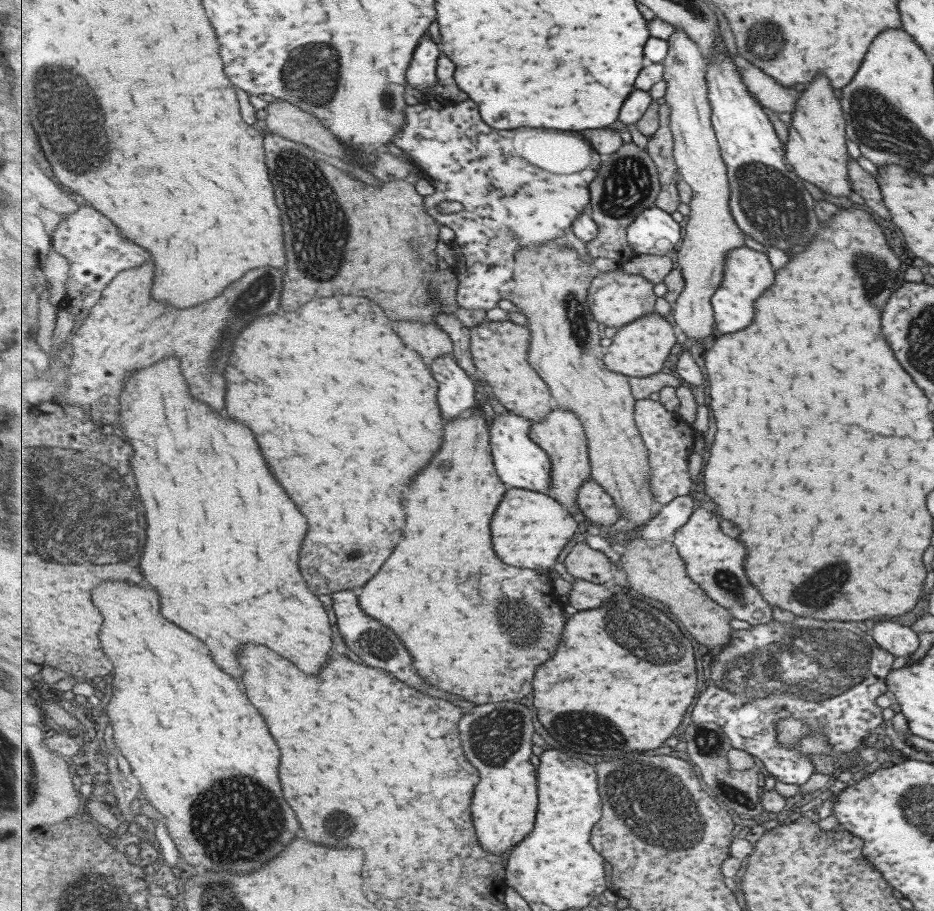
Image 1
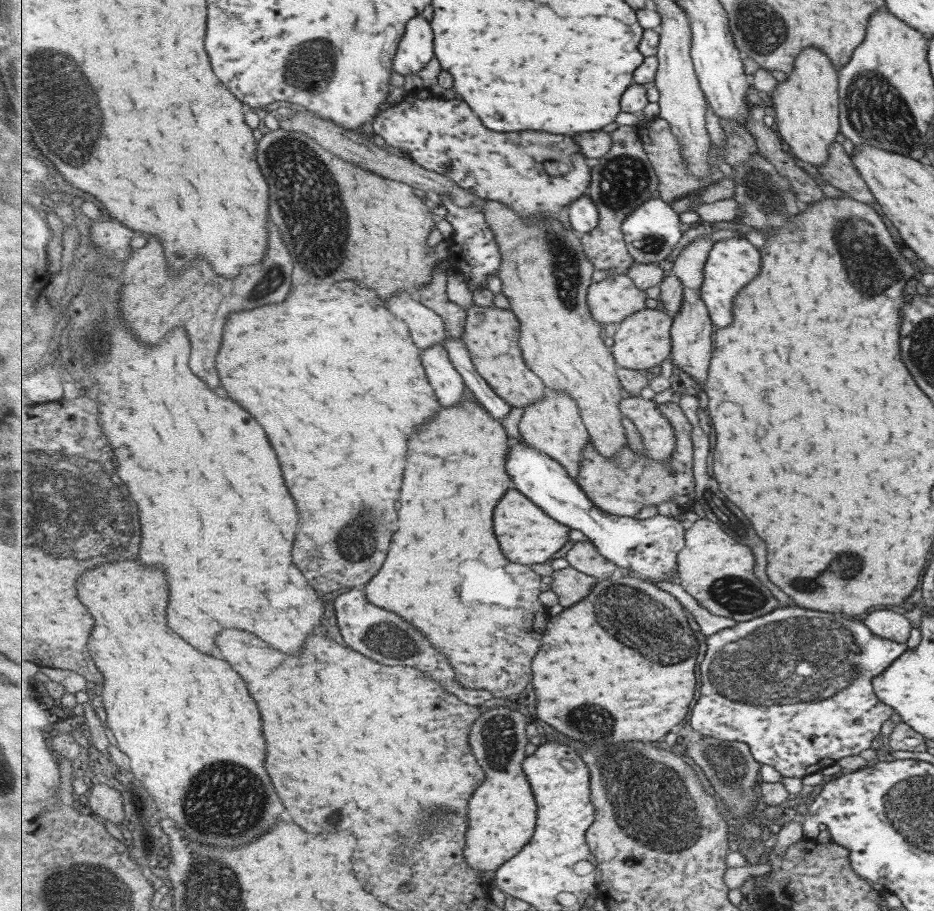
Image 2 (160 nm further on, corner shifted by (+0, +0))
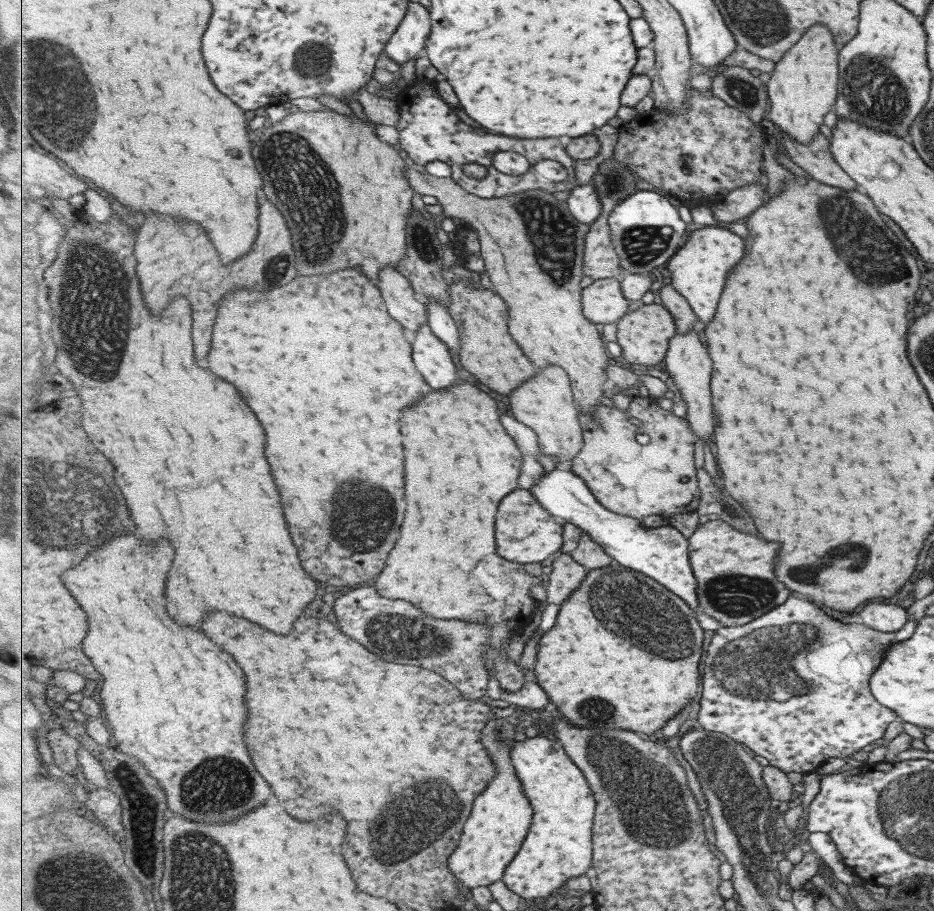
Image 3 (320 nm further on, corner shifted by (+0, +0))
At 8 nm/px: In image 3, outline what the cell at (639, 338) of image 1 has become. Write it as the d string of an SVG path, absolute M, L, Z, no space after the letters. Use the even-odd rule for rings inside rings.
M661 302L643 304L636 311L627 313L617 323L618 345L622 349L622 356L639 368L657 368L663 364L670 351L671 340L679 333L675 317Z

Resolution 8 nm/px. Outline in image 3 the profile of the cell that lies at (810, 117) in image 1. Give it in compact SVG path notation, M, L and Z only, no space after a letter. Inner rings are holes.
M827 26L811 28L795 48L789 48L779 62L775 64L767 83L771 108L766 118L773 122L783 134L801 144L810 143L817 132L817 126L827 114L829 106L836 102L838 96L837 46Z

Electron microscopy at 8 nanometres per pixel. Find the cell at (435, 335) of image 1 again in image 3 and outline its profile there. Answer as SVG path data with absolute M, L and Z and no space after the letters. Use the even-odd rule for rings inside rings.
M385 267L381 276L381 288L391 316L403 324L407 336L411 336L415 342L417 330L421 325L428 324L427 305L417 300L411 281L396 268Z

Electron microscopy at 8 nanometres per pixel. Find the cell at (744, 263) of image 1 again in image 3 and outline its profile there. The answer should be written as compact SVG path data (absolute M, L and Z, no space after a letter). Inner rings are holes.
M703 227L689 234L686 242L672 256L670 284L673 284L683 296L687 297L695 312L703 323L709 322L719 306L727 276L731 276L731 268L737 266L745 256L745 242L738 233L721 227Z

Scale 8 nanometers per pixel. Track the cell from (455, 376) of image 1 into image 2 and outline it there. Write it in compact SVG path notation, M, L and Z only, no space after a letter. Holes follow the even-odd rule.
M442 344L427 348L423 354L423 364L427 368L427 374L431 376L431 384L443 406L453 406L463 400L466 381L462 373L455 368L447 348Z

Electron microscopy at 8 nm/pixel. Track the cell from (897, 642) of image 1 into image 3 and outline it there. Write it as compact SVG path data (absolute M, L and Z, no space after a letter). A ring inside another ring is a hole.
M878 600L867 601L867 604L859 609L858 614L861 624L880 633L894 633L908 619L907 613L900 606L885 604Z

